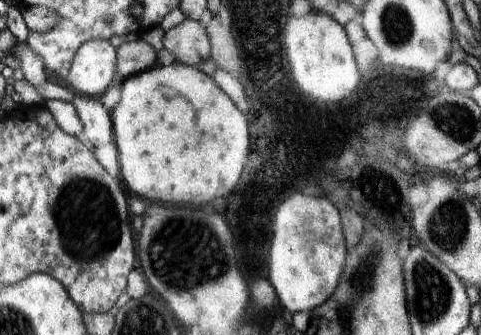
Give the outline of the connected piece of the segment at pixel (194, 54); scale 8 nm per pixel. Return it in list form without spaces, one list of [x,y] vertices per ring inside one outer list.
[[[186,18],[164,33],[163,47],[175,55],[177,62],[195,66],[211,57],[211,42],[207,30],[198,21]]]

